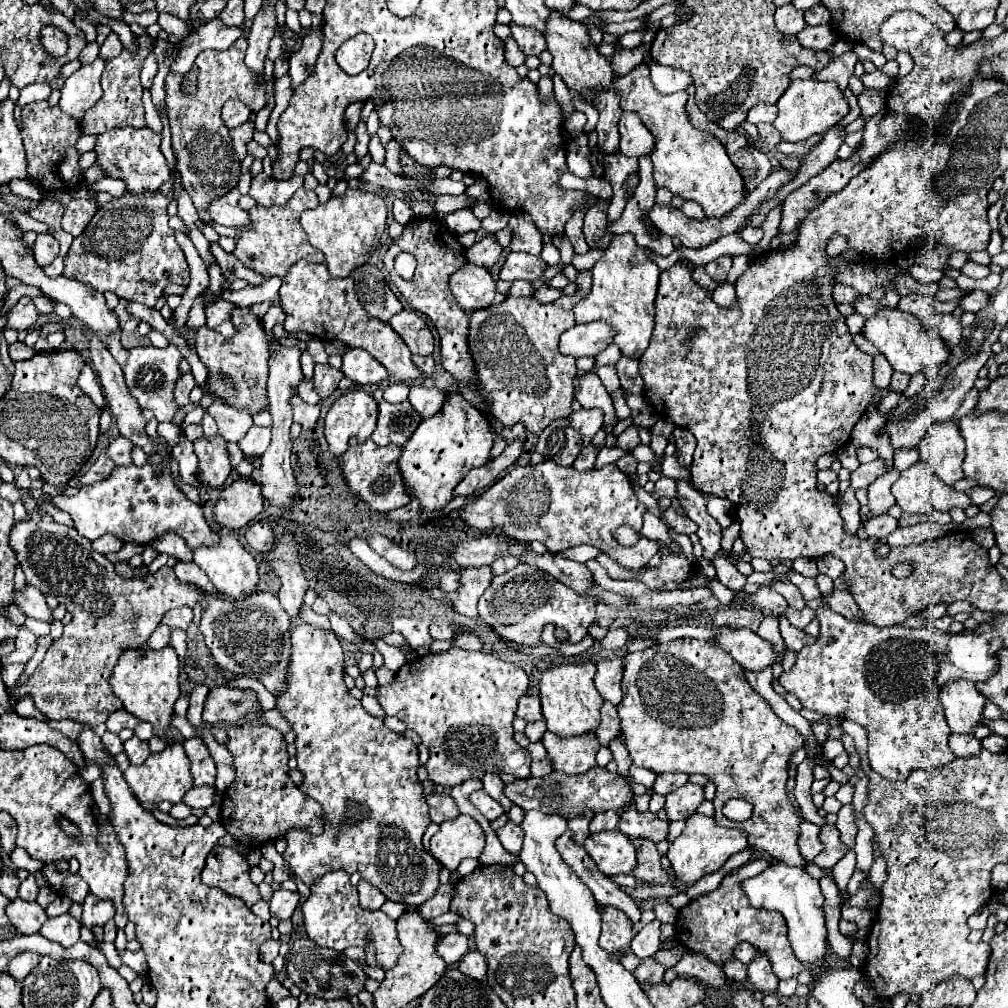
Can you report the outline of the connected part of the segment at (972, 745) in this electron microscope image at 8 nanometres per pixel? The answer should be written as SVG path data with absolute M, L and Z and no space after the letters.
M950 734L950 748L958 758L972 758L978 756L982 750L982 742L974 736L956 736Z

